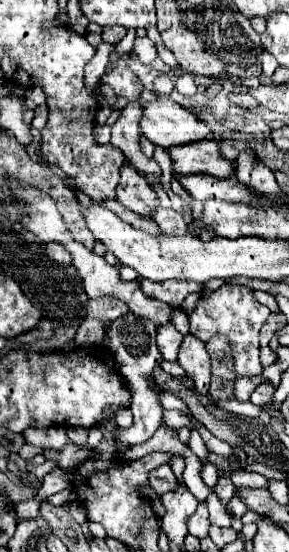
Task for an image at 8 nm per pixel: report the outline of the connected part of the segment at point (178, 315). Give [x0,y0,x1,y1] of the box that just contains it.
[172,306,190,334]

